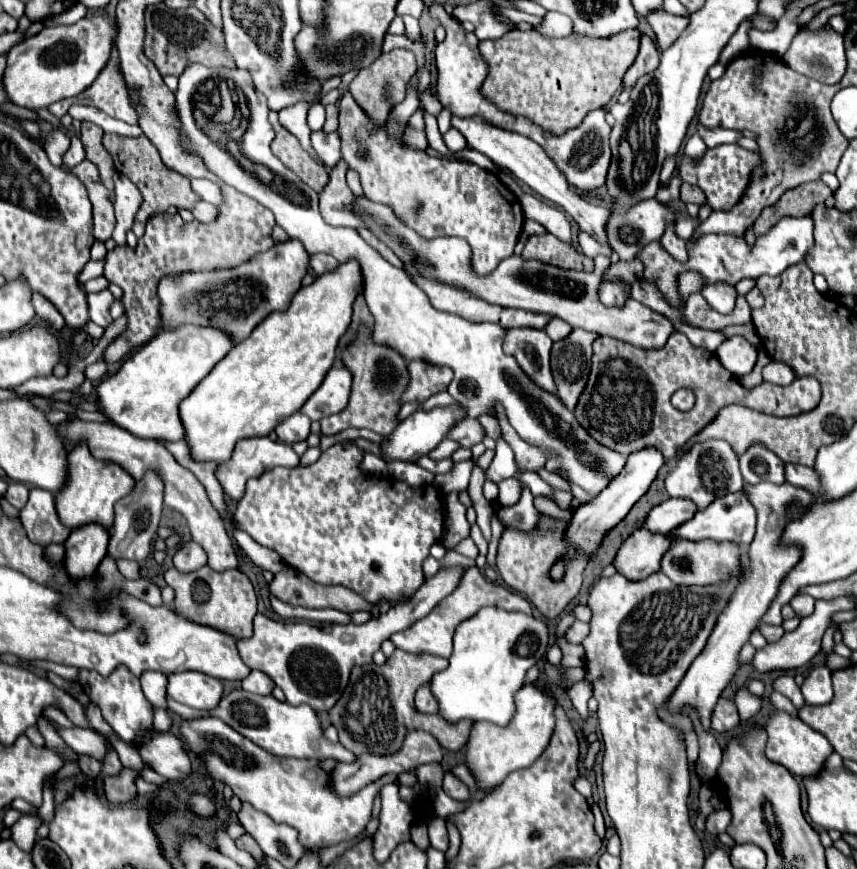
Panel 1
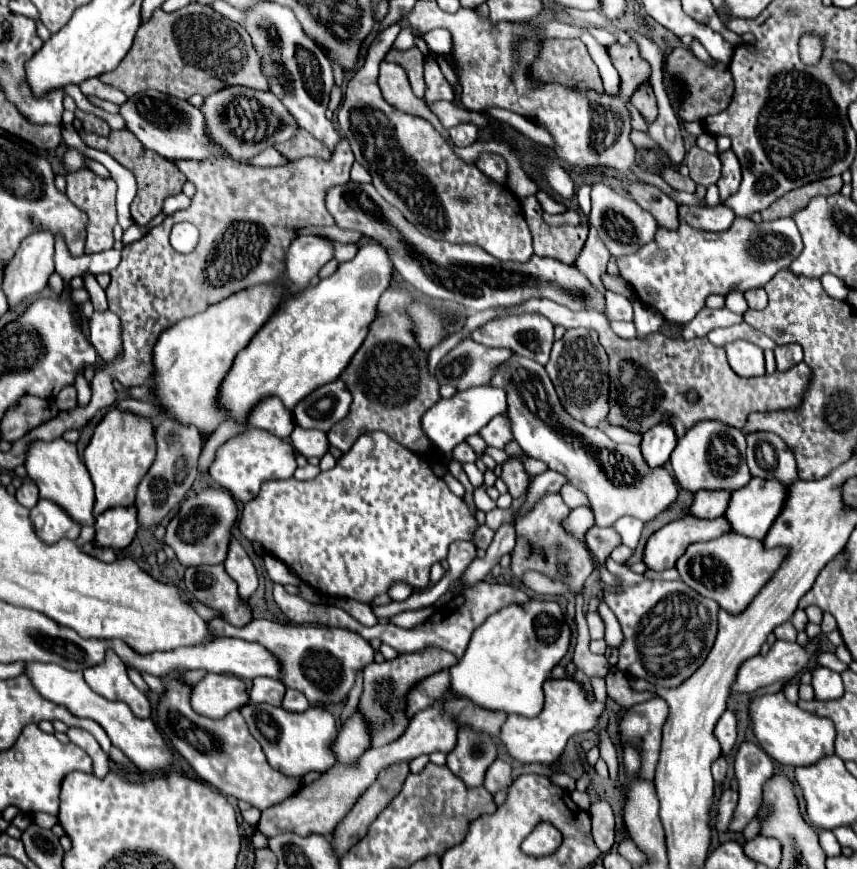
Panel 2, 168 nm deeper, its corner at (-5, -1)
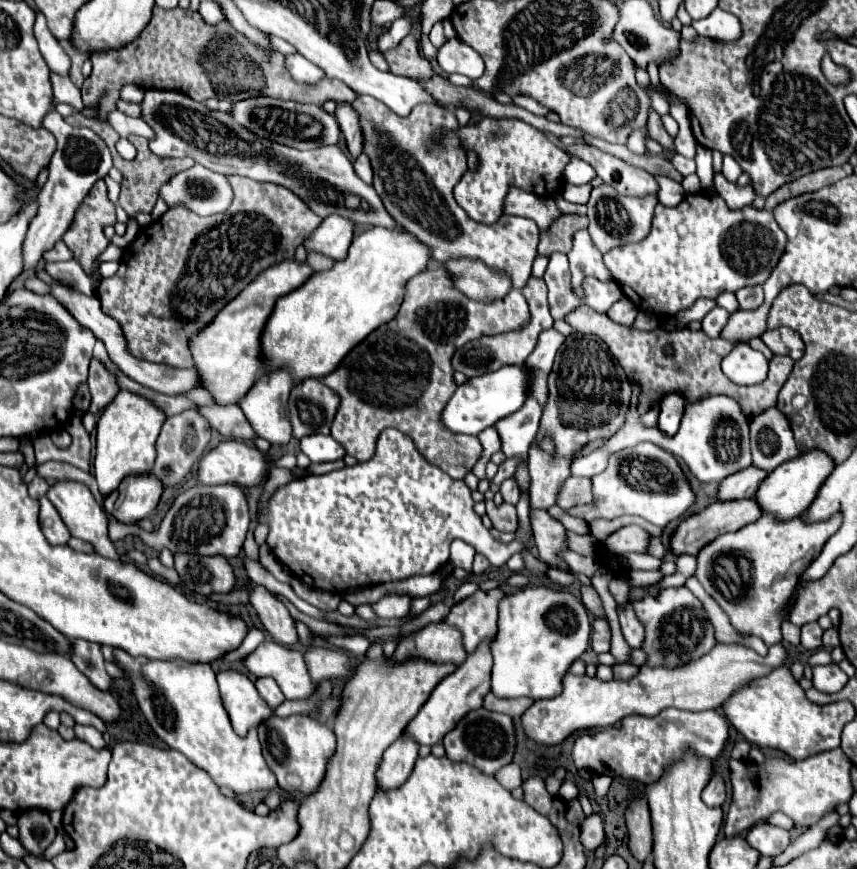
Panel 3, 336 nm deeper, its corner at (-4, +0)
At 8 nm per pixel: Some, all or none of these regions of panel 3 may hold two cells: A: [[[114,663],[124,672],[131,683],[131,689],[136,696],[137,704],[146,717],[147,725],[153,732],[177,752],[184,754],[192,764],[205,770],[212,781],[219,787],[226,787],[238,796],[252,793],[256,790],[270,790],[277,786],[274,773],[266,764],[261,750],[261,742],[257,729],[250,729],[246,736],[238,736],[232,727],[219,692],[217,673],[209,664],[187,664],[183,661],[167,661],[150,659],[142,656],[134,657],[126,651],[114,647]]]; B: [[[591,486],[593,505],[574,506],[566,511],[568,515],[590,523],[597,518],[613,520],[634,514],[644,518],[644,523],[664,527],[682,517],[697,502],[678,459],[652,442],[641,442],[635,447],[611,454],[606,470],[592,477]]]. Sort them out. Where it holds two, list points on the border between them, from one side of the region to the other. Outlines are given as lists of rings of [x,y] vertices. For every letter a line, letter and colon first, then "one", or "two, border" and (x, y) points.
A: one
B: one

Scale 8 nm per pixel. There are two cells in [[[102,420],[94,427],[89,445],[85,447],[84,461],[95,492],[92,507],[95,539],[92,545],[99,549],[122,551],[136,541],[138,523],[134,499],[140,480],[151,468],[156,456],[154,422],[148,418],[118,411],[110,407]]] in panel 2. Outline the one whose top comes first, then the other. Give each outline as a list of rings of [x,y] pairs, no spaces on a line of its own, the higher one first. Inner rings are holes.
[[[110,407],[107,411],[94,427],[93,436],[85,447],[82,458],[94,486],[94,518],[115,507],[134,506],[136,488],[156,456],[153,420],[131,412],[118,411],[115,407]]]
[[[115,507],[95,518],[95,539],[92,545],[99,549],[122,551],[136,541],[138,523],[136,509],[131,507]]]

